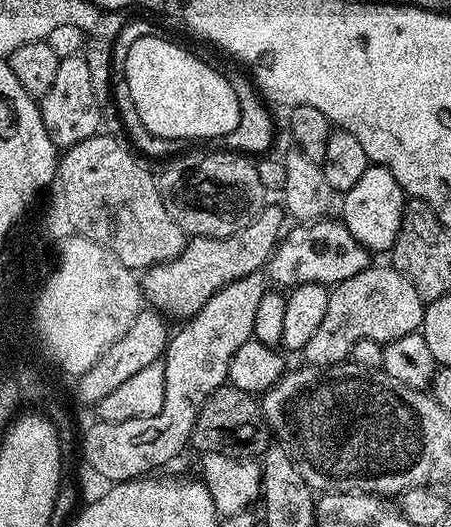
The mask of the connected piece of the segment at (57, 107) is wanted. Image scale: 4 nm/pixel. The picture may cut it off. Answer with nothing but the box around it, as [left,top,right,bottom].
[38,54,102,149]

